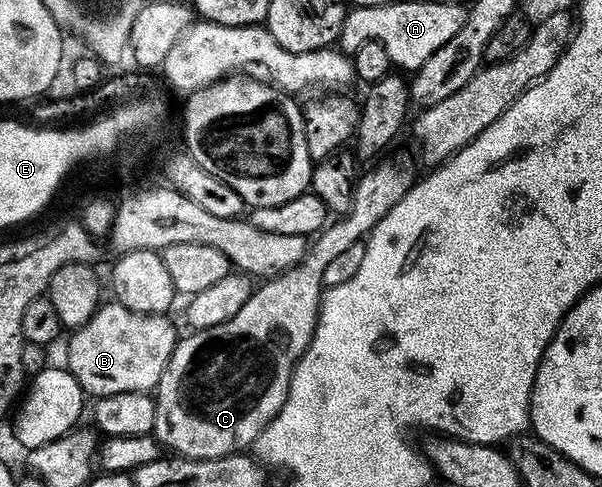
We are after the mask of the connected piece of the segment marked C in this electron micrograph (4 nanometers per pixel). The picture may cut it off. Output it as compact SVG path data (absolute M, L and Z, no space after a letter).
M379 160L366 174L359 176L354 183L354 194L350 208L337 218L338 221L327 224L309 242L304 259L279 277L261 282L262 285L251 292L248 303L224 323L211 329L196 329L179 340L178 346L160 375L154 399L153 438L163 450L179 457L192 459L216 459L233 453L249 450L258 440L258 436L268 427L268 423L280 412L290 390L290 380L294 368L302 353L310 346L314 328L318 322L318 306L322 304L324 270L328 263L336 260L352 243L370 236L370 232L404 199L404 195L414 186L416 174L406 161Z

